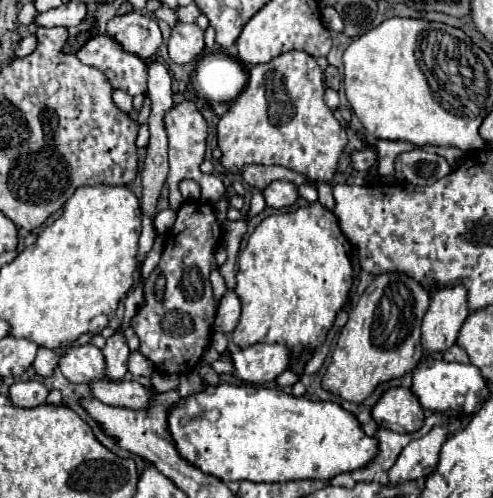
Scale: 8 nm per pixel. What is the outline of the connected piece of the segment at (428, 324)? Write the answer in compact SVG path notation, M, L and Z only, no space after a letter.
M462 285L446 287L434 293L430 309L422 321L422 349L426 353L442 353L450 349L456 343L466 317L466 289Z

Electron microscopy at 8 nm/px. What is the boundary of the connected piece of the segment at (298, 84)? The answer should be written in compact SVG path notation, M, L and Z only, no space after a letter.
M286 51L274 57L270 63L254 65L242 95L238 95L238 99L220 117L218 123L218 147L222 151L222 165L232 173L240 173L246 163L282 165L304 175L308 181L330 181L336 173L338 157L346 147L346 133L324 103L324 89L322 69L306 51Z

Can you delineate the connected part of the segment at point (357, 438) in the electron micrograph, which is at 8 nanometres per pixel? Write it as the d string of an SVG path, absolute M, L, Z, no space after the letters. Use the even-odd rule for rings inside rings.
M246 383L204 387L204 391L180 399L180 403L170 409L168 423L178 453L204 473L216 475L222 481L330 481L338 473L366 467L366 463L374 459L374 451L378 451L374 437L366 435L358 419L342 405L294 397L282 389ZM208 411L218 411L218 419L210 421L208 417L200 417ZM188 417L190 423L182 425L182 419Z

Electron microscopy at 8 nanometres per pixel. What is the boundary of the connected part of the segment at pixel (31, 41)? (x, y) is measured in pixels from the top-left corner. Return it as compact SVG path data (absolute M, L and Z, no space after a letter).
M30 35L30 37L22 39L20 45L16 47L16 57L26 57L26 55L30 55L30 53L36 49L36 45L38 45L36 35Z

